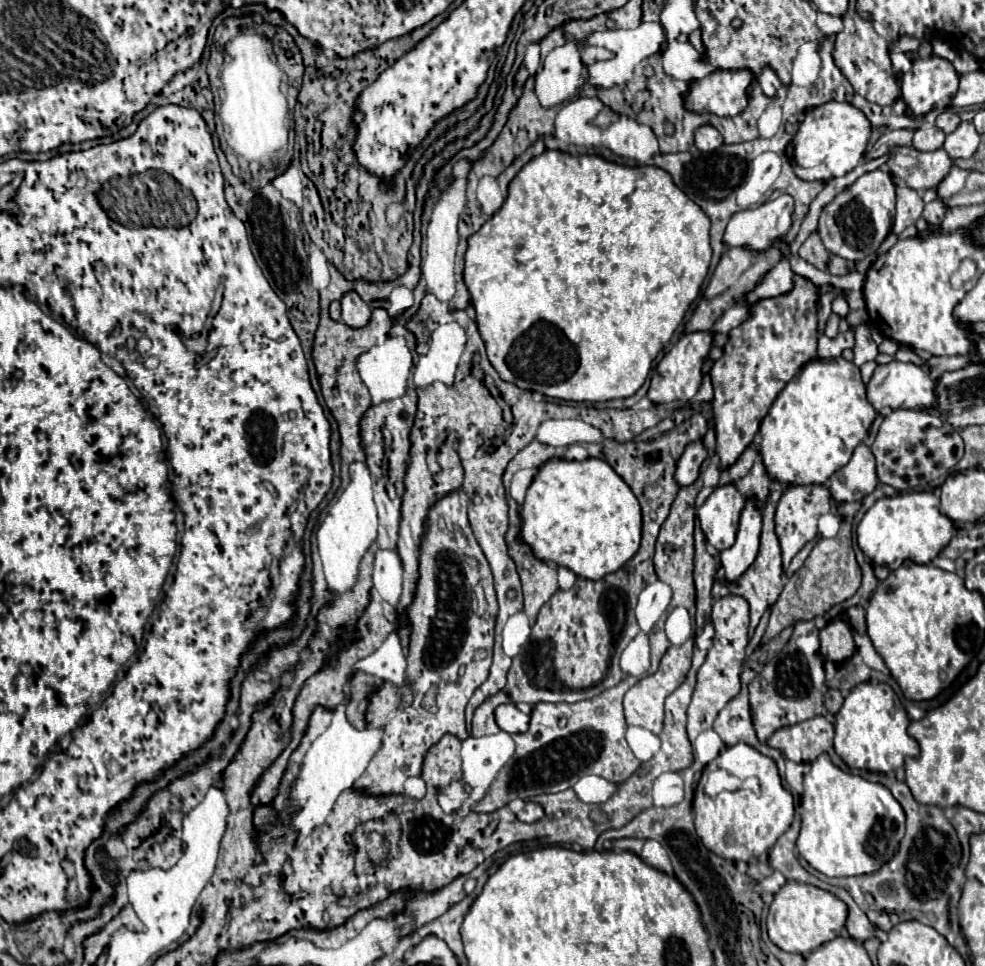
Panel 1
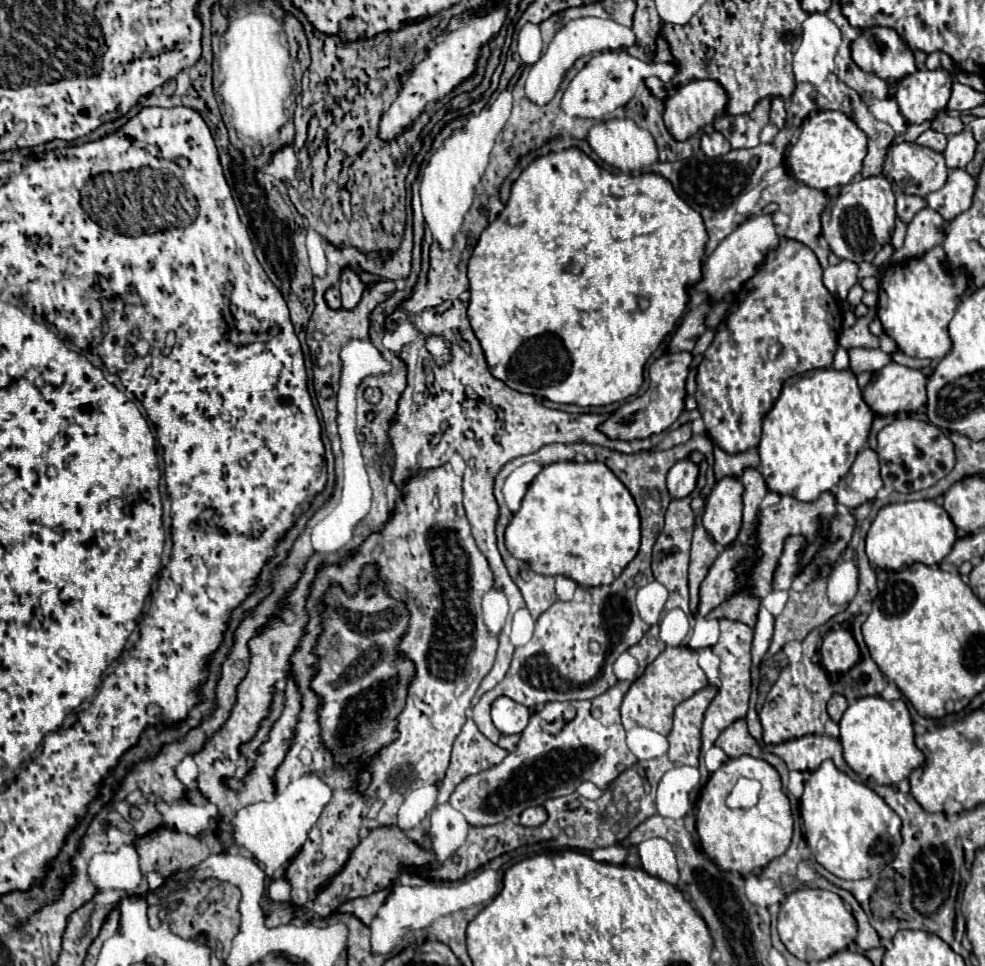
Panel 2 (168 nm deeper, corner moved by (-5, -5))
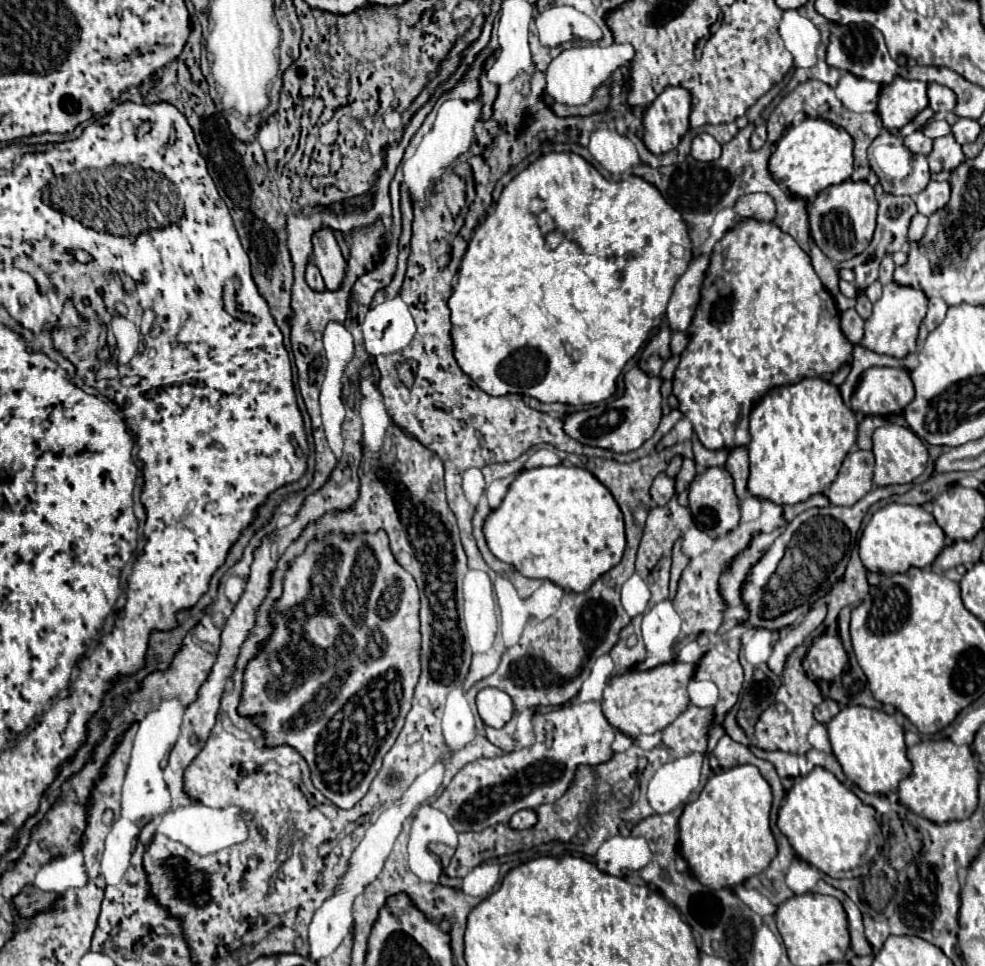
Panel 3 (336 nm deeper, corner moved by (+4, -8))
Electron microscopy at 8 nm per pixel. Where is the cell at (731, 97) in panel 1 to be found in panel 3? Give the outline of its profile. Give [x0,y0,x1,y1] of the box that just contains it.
[644,87,692,155]

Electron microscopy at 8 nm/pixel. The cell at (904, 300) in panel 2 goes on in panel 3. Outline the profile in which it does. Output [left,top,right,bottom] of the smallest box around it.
[860,281,928,359]

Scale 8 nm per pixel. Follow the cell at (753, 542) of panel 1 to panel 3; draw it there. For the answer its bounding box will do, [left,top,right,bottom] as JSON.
[726,449,750,501]

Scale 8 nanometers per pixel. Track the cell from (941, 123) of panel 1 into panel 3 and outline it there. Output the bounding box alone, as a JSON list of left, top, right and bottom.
[922,119,952,139]

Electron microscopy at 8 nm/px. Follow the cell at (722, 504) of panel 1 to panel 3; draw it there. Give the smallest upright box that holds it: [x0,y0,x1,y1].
[690,467,740,539]

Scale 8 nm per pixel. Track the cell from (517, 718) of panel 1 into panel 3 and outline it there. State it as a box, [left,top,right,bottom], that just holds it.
[476,687,514,729]

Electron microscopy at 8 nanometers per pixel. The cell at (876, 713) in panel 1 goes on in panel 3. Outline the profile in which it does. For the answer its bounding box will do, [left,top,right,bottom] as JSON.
[828,705,912,793]

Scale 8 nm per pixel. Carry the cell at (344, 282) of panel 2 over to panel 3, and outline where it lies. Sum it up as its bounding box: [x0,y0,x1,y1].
[314,229,346,289]

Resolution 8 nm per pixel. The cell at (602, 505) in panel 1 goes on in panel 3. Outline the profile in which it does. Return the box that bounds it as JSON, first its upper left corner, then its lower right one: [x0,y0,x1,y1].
[484,467,626,593]

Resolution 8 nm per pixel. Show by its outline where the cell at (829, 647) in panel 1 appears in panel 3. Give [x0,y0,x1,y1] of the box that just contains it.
[804,635,848,681]

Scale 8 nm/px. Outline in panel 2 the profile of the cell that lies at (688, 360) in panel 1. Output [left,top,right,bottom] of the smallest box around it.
[597,354,691,440]

